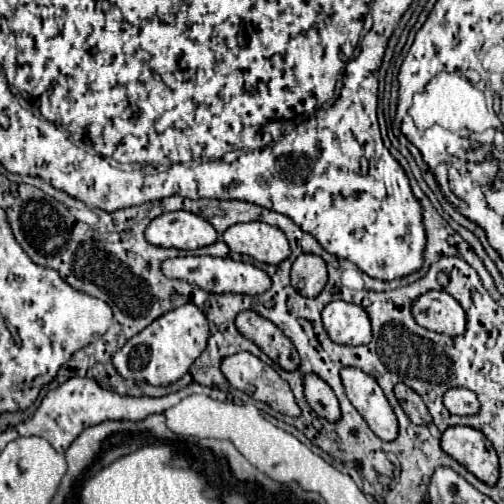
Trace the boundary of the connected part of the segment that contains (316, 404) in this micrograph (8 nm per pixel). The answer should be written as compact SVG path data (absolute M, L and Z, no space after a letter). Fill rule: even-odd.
M314 374L306 376L306 380L304 380L304 394L306 394L306 400L308 400L310 408L320 418L326 418L328 422L338 422L340 420L338 398L334 396L332 388L324 380L320 380Z

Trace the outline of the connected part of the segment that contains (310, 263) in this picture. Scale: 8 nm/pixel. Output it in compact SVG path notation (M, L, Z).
M302 254L292 264L292 286L306 298L314 298L322 292L328 280L326 264L320 256Z

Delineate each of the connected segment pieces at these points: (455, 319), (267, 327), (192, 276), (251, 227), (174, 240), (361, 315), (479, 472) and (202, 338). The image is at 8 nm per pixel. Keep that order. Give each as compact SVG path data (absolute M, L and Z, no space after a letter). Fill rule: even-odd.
M444 290L420 296L412 306L412 314L420 326L438 334L460 336L466 330L464 308Z
M246 310L246 312L240 312L236 316L236 328L248 340L252 340L266 356L270 356L282 370L292 372L292 370L298 368L300 356L298 356L296 348L294 348L294 344L270 320L258 316L252 310Z
M180 256L162 262L162 272L172 280L184 280L196 284L210 294L262 294L270 288L270 278L266 272L252 264L234 262L232 258L214 258L214 256Z
M264 222L234 224L222 234L222 240L232 252L252 256L264 264L280 264L290 256L290 244L284 232Z
M166 212L146 228L146 240L162 248L196 250L214 244L216 238L212 224L192 212Z
M344 300L330 302L322 310L322 322L330 340L336 344L362 346L372 340L370 318L366 310L356 304Z
M450 426L442 434L442 450L458 460L468 472L488 486L498 480L498 456L494 446L480 430L468 426Z
M184 304L172 312L166 312L158 320L154 320L140 334L130 338L124 348L120 348L112 356L112 364L116 372L128 382L148 382L152 386L168 386L178 382L188 370L190 364L204 352L208 342L208 320L194 306Z

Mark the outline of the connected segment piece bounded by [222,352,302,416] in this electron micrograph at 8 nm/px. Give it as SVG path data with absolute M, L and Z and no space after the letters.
M238 352L234 356L228 356L222 362L222 374L226 376L226 380L230 382L232 388L242 390L248 396L252 396L254 400L260 400L260 402L268 404L272 410L276 410L280 414L286 414L286 416L300 416L302 414L296 400L294 400L294 394L290 392L290 386L278 376L278 372L272 366L264 364L262 360L258 360L250 352Z

